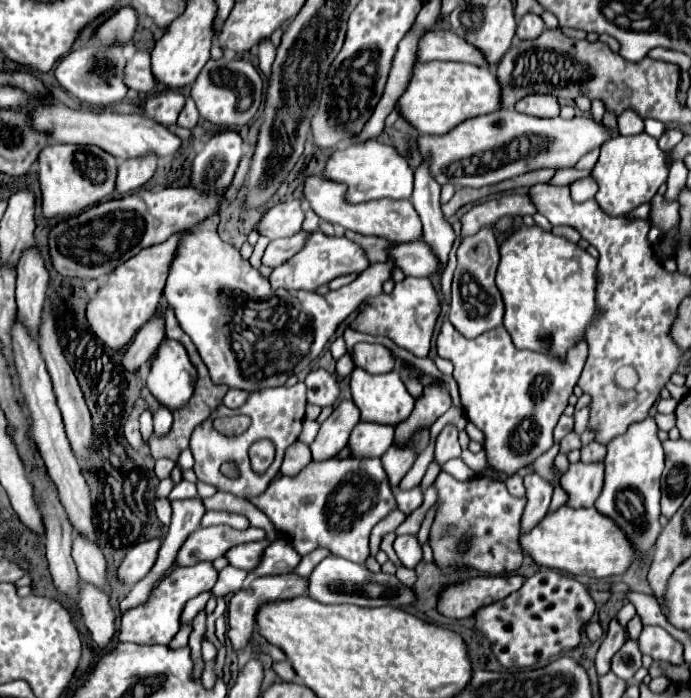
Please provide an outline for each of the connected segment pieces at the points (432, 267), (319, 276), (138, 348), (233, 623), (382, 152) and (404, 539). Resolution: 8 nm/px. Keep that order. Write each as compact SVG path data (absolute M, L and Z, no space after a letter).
M425 240L399 244L389 250L389 258L397 262L405 276L431 276L441 272L441 260Z
M311 232L305 240L305 246L295 254L291 256L285 264L277 266L271 276L269 276L269 282L271 282L271 288L277 290L277 288L285 288L285 290L307 290L307 292L315 292L319 286L325 286L329 284L331 280L335 280L337 276L343 276L343 274L351 274L351 272L363 272L365 268L369 266L369 260L363 252L363 248L359 244L355 244L353 240L349 240L347 236L327 236L323 232Z
M157 312L149 322L141 326L141 330L131 340L131 344L127 346L127 352L123 352L123 358L121 358L121 364L127 372L135 372L139 366L143 366L151 358L151 354L159 348L165 336L163 324L165 322L161 320L161 314Z
M283 574L283 576L263 576L263 578L251 578L239 592L233 594L233 598L229 600L229 632L227 638L231 640L231 646L235 652L247 648L251 644L251 636L255 632L255 620L257 620L257 612L261 606L269 604L269 602L279 602L279 600L289 600L289 598L297 598L305 594L305 578L299 578L295 574Z
M367 140L363 144L351 144L343 150L335 150L325 166L323 176L349 186L347 196L351 202L367 202L379 198L407 200L413 194L413 168L395 146L381 144L379 140Z
M409 534L407 536L397 536L393 548L395 548L395 552L397 552L397 556L399 556L399 560L405 568L415 568L419 564L421 546L417 542L417 536L409 536Z

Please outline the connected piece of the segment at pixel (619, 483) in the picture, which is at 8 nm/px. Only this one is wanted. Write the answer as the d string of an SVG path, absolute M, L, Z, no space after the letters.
M645 418L637 424L631 424L623 436L617 436L607 444L605 456L605 484L595 506L609 518L613 518L621 528L625 528L629 540L633 540L639 554L645 554L653 548L661 524L659 524L659 478L665 466L665 454L661 440L657 436L659 428L655 418Z

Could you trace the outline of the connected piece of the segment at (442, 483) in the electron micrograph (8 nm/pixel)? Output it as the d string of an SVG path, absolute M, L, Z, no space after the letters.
M439 472L435 484L437 488L437 510L433 524L429 528L429 544L433 550L433 562L441 568L475 568L485 574L503 574L513 572L521 566L523 554L517 552L517 524L521 520L521 512L525 506L525 498L513 498L507 492L503 482L497 482L487 476L473 476L471 480L455 480L447 472Z

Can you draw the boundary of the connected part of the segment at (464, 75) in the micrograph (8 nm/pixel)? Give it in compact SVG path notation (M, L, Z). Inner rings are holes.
M419 62L413 78L399 100L401 116L407 118L421 134L445 134L457 124L501 110L501 84L489 68L463 62Z

